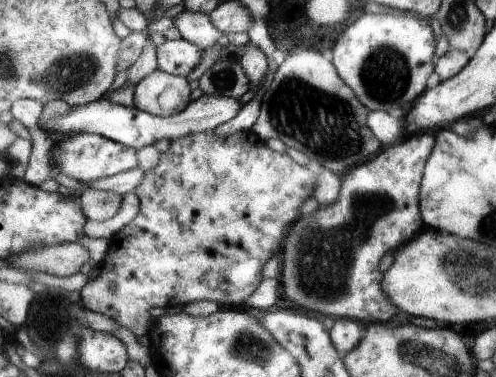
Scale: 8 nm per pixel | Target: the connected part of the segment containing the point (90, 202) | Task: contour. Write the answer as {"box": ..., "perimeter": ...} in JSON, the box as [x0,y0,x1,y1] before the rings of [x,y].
{"box":[78,187,124,221],"perimeter":[[[87,187],[78,201],[87,214],[89,221],[105,221],[119,213],[124,197],[114,191]]]}

